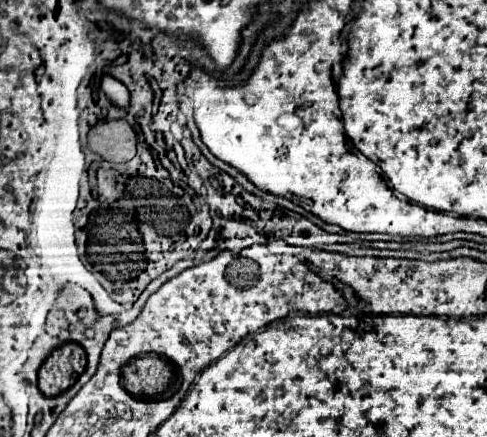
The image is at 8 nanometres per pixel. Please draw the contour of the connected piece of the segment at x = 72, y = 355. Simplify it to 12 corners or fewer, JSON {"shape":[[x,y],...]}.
{"shape":[[68,342],[38,372],[44,396],[66,392],[84,372],[86,352]]}

